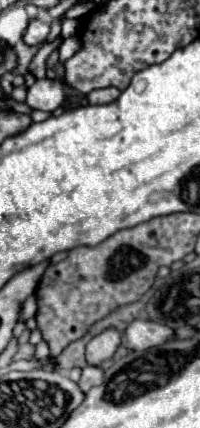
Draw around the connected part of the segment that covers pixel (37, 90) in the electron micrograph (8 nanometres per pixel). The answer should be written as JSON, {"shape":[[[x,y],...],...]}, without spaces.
{"shape":[[[38,79],[30,89],[28,89],[28,97],[26,97],[26,105],[30,109],[40,109],[46,113],[56,111],[62,101],[66,99],[64,95],[64,87],[58,79]]]}

